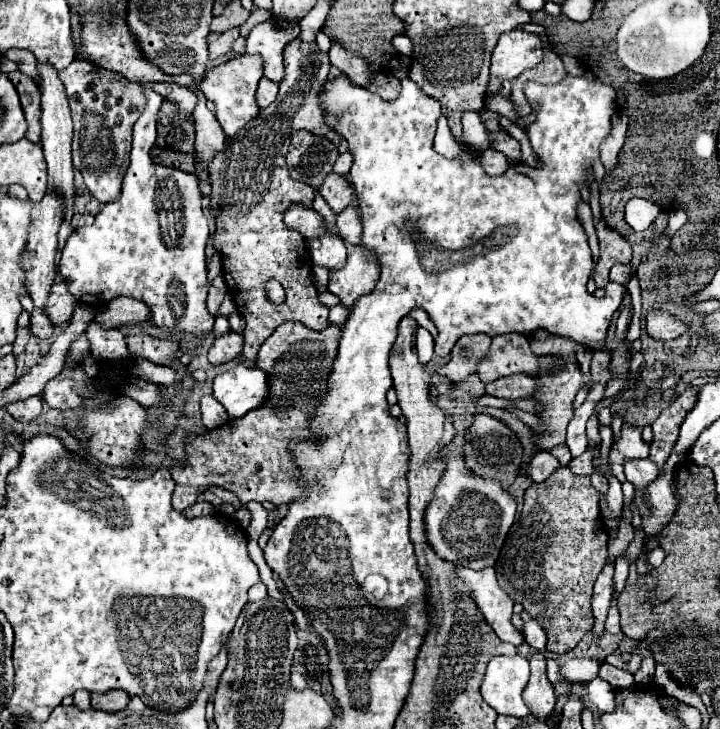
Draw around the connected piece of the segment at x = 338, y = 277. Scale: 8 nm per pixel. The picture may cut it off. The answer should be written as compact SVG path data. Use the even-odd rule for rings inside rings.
M355 246L341 270L329 272L329 292L339 296L343 306L351 306L359 296L371 294L379 280L379 264L367 250Z

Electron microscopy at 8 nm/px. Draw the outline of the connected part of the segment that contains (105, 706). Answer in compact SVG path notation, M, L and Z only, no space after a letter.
M113 690L113 692L103 692L103 694L91 694L91 706L95 710L107 710L107 712L119 712L127 706L129 694L123 690Z

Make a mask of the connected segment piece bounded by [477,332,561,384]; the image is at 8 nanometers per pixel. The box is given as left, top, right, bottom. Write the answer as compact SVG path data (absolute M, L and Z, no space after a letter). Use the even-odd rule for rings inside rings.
M503 334L491 338L489 352L477 364L477 376L489 384L497 378L511 374L533 374L539 368L551 368L553 362L559 366L561 358L537 358L533 356L529 342L523 334Z

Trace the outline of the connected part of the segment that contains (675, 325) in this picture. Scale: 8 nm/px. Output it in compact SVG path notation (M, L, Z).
M661 310L647 312L645 320L647 320L647 324L645 324L647 334L655 340L661 340L661 342L679 338L687 330L687 324L683 320L677 320L673 314L661 312Z

